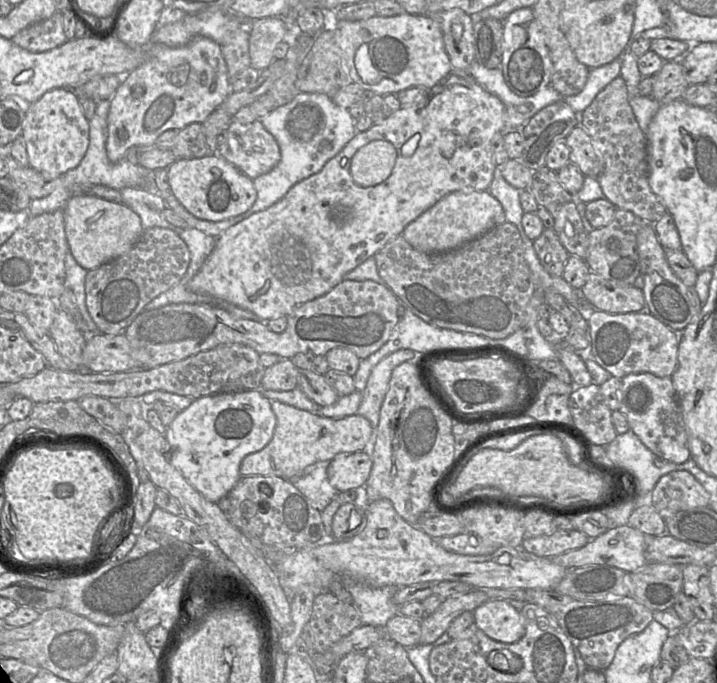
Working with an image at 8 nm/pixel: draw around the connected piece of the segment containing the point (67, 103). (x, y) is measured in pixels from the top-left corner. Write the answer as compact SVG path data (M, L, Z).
M56 88L29 104L23 120L21 138L29 167L45 178L58 178L78 166L89 145L89 121L83 114L75 92L72 89Z

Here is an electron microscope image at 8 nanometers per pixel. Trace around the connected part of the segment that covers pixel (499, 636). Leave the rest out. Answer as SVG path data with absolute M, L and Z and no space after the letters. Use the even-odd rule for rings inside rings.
M489 599L474 611L474 622L491 639L515 643L525 634L520 611L504 599Z

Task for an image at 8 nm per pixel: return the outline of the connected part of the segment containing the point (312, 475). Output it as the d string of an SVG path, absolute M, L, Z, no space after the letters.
M315 464L296 479L287 479L302 492L311 505L322 512L338 493L329 483L327 464Z

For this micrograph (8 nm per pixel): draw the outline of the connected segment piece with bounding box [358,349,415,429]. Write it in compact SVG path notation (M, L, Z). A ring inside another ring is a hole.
M401 349L383 358L372 369L366 387L362 392L358 414L365 417L374 429L378 426L380 409L387 393L393 370L414 357L414 351Z

